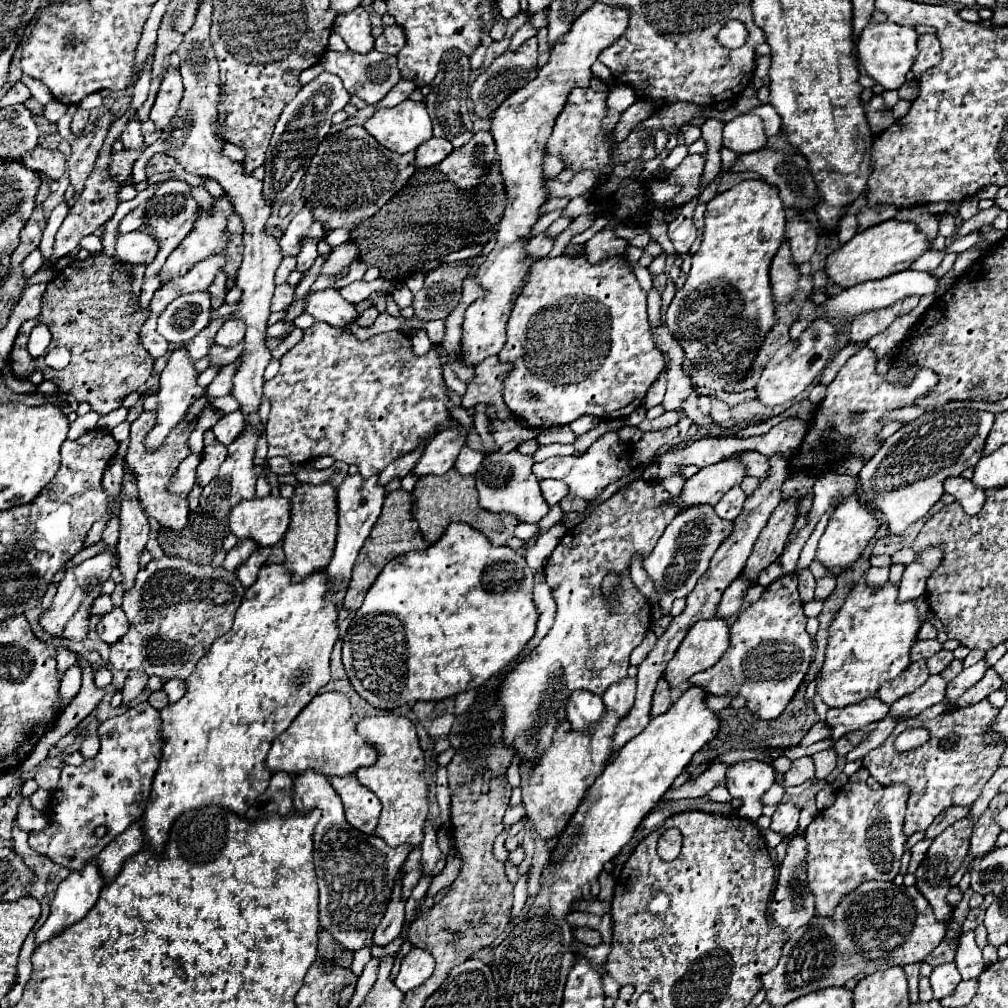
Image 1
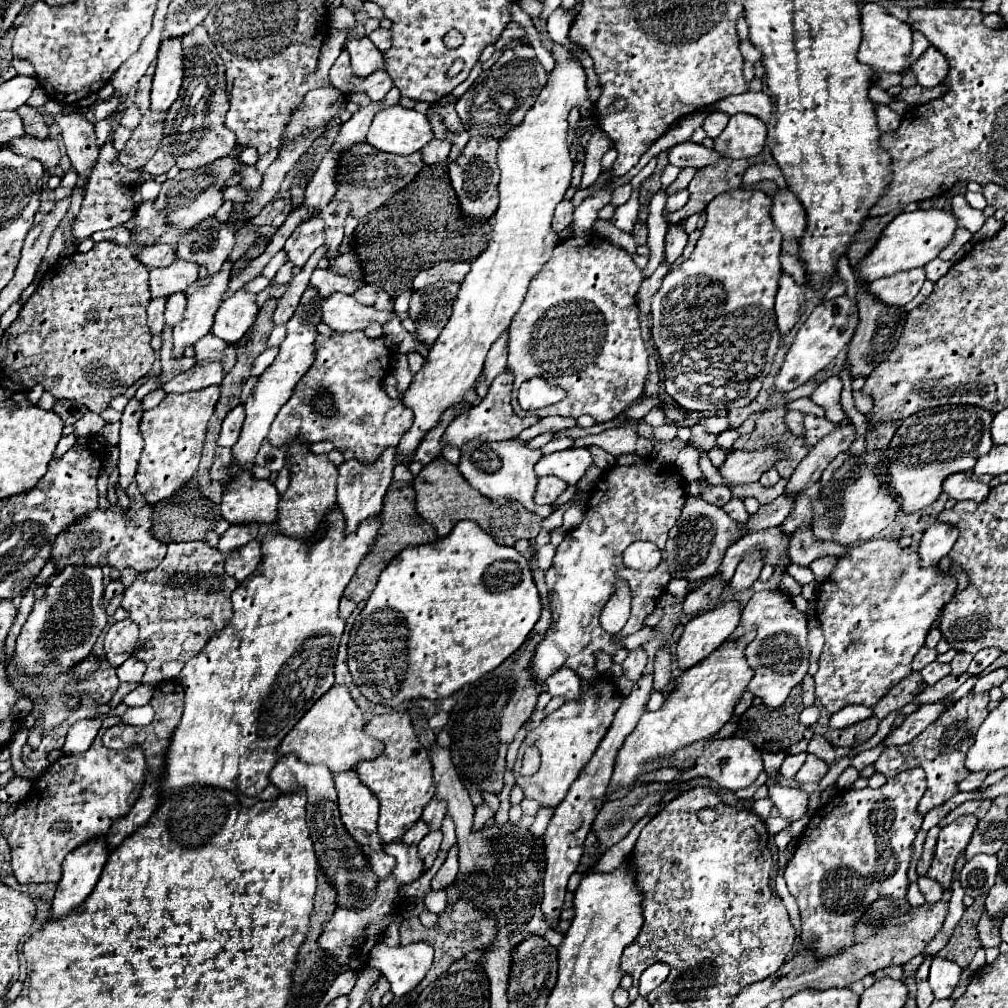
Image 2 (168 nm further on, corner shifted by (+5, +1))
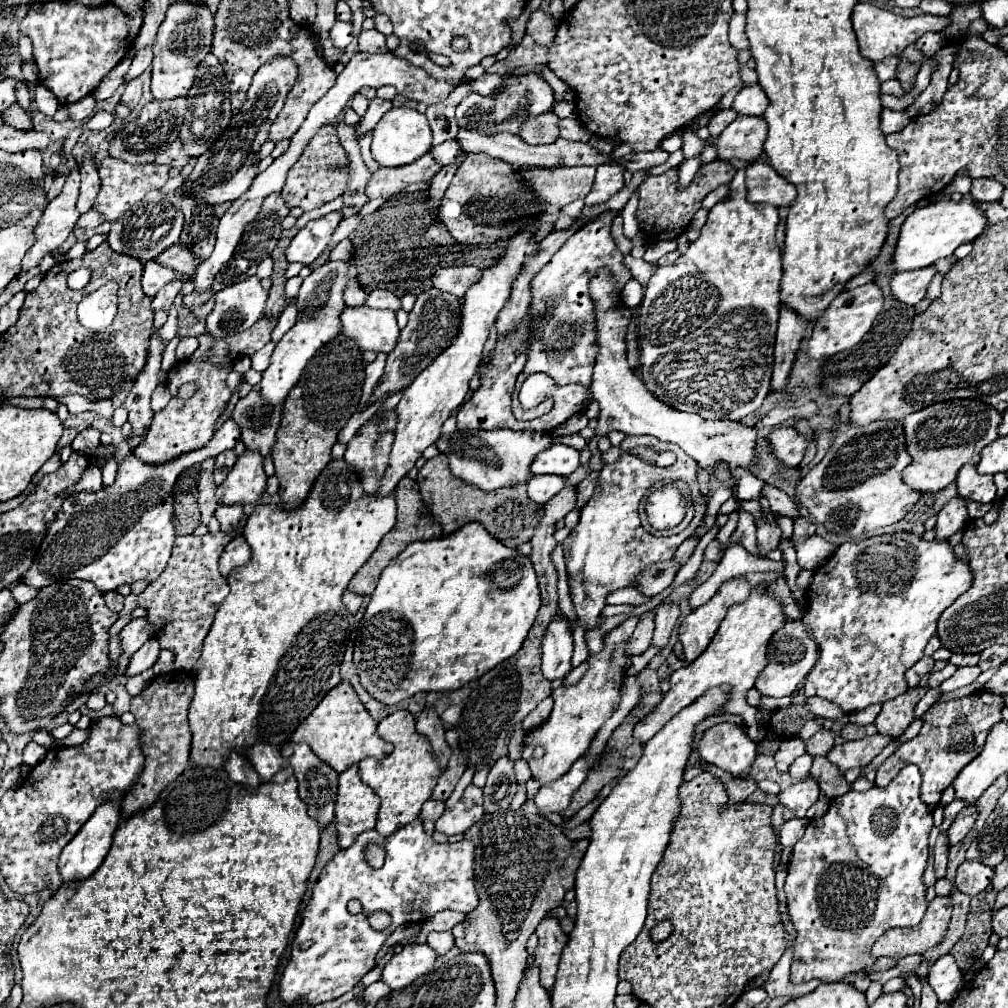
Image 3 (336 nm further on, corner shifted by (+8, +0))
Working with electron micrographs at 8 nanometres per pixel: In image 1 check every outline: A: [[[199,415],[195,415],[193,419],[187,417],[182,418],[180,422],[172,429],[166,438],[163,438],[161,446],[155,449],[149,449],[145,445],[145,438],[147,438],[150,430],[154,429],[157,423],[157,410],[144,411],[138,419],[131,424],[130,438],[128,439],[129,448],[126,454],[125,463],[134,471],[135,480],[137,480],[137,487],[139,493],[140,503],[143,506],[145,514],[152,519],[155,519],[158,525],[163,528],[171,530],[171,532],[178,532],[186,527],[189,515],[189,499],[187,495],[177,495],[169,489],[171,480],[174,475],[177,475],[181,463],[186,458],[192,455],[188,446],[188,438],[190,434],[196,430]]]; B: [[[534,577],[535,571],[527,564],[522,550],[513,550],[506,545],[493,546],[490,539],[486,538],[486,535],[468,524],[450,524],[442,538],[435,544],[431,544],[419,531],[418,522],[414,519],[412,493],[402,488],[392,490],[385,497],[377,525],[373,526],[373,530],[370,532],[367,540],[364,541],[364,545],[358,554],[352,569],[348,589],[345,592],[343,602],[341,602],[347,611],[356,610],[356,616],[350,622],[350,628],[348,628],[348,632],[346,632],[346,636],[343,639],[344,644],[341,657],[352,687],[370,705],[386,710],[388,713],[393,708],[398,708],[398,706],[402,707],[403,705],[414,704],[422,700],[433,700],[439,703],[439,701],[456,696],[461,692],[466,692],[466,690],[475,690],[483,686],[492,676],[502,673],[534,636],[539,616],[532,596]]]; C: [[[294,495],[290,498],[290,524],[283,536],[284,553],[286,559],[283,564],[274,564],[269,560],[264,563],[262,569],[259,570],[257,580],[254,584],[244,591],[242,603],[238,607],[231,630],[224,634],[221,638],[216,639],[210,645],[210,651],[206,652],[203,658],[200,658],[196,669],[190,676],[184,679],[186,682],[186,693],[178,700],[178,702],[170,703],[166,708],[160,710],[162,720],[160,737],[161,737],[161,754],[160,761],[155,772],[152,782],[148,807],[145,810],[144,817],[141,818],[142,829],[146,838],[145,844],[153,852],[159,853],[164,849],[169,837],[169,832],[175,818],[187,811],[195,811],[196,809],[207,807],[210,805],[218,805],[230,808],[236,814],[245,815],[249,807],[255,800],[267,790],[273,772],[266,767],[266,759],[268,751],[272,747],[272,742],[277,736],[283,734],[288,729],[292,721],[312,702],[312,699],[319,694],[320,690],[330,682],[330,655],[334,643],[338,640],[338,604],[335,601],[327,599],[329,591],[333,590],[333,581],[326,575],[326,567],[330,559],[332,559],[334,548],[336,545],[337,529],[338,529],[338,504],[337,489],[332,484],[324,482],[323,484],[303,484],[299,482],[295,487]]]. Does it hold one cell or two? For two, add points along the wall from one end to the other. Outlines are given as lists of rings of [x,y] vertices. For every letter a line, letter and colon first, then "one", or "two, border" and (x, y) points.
A: one
B: two, border (431, 545), (423, 549), (407, 551), (391, 559), (379, 572), (356, 611)
C: two, border (283, 563), (289, 570), (293, 580), (302, 579), (317, 569), (325, 569)

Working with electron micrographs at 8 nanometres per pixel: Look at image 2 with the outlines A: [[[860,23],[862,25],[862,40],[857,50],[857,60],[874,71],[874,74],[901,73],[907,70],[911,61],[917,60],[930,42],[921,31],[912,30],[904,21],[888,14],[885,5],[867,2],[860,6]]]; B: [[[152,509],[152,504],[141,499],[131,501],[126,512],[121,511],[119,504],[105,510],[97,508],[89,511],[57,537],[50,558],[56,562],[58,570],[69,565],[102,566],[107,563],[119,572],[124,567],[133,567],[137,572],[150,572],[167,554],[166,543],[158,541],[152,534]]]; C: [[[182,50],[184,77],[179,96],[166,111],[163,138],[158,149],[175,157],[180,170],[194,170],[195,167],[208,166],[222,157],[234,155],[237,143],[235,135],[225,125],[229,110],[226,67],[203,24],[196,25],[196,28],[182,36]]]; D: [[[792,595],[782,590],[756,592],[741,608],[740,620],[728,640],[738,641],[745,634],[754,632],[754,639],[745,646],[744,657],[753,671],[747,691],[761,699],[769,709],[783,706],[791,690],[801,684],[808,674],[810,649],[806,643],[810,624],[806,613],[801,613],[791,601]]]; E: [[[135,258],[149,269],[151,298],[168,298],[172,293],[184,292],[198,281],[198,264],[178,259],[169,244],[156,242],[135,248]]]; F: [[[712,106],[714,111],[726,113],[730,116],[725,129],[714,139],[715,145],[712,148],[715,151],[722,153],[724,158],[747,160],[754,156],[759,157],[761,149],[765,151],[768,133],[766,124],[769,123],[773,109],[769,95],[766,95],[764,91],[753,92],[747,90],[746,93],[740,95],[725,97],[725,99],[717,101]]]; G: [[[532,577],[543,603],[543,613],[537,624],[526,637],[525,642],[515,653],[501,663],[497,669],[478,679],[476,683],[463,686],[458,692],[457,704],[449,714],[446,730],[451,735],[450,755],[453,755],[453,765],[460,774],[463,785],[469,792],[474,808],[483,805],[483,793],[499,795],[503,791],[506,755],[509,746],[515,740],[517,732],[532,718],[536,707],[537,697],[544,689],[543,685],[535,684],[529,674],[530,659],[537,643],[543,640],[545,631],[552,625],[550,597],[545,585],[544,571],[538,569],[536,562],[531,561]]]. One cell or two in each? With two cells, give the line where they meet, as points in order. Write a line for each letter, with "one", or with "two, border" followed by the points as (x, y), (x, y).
A: two, border (914, 30), (911, 36), (909, 55), (911, 60)
B: one
C: one
D: one
E: two, border (176, 256), (170, 264), (153, 267), (149, 270)
F: two, border (730, 116), (738, 112), (753, 114), (765, 124)
G: one

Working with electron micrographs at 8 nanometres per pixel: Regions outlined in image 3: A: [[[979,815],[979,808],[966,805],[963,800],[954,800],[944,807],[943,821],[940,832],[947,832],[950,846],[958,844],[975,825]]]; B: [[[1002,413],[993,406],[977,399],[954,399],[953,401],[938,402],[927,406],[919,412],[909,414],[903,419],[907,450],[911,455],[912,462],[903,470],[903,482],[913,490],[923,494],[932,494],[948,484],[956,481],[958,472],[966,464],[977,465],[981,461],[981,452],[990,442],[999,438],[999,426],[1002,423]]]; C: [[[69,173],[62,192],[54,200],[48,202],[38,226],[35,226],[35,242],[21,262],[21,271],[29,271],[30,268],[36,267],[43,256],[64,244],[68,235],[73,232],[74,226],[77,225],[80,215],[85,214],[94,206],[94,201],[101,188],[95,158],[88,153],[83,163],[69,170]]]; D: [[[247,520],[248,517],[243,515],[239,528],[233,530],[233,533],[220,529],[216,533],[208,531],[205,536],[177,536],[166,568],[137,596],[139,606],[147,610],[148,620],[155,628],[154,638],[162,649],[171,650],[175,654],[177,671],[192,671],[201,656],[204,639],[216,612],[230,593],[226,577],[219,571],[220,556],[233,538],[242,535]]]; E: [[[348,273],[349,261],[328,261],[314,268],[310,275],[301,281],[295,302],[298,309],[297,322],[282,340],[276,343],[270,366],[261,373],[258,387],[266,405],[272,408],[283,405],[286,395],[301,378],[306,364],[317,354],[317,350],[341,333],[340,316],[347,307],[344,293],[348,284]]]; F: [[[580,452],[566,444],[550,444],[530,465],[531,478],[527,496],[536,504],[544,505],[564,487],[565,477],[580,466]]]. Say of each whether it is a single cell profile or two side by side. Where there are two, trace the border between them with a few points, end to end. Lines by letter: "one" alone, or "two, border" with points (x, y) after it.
A: two, border (967, 805), (955, 815), (947, 831)
B: one
C: two, border (79, 166), (80, 185), (75, 208), (80, 214)
D: one
E: one
F: two, border (531, 475), (554, 473), (564, 477)

